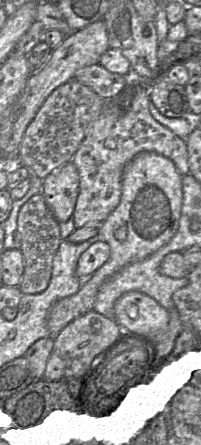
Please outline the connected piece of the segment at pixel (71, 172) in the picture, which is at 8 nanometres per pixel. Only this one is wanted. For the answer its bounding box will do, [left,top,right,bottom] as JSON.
[41,161,79,223]

